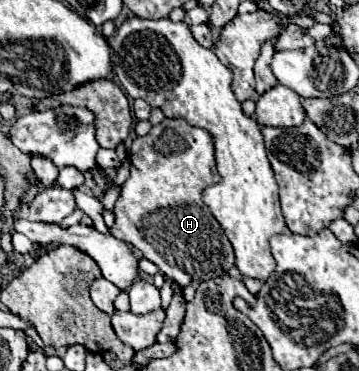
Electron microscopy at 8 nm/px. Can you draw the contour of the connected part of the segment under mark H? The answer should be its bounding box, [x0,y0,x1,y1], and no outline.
[110,119,234,287]

